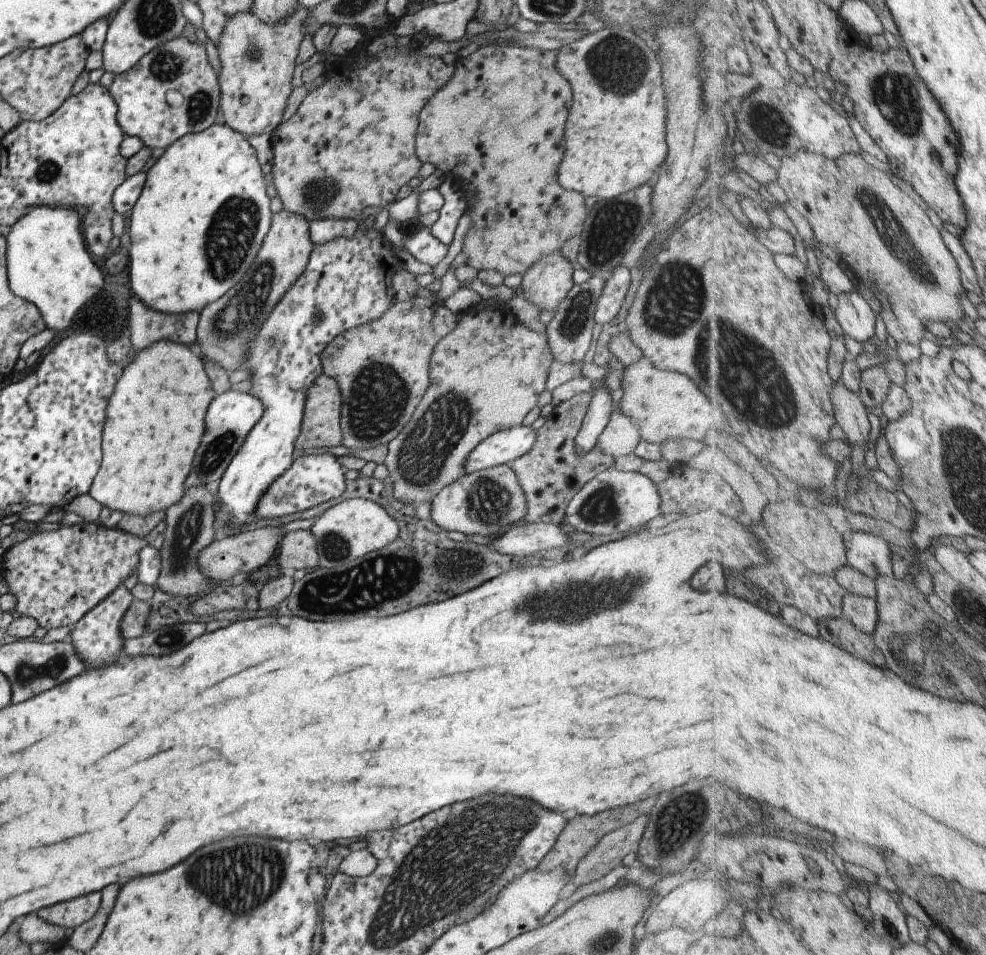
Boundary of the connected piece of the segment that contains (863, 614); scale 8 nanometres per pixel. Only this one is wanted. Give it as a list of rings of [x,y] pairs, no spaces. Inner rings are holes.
[[[853,593],[844,598],[844,616],[853,621],[863,632],[873,635],[879,622],[878,600]]]

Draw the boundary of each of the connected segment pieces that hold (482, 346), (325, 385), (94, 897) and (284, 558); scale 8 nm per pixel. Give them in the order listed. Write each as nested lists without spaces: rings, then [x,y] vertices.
[[[481,301],[471,311],[460,314],[459,322],[455,324],[455,328],[433,346],[433,352],[429,356],[429,386],[427,386],[423,398],[420,399],[421,402],[417,404],[405,427],[386,445],[386,456],[383,464],[389,472],[387,480],[392,483],[393,498],[402,501],[410,510],[423,502],[431,501],[435,498],[437,492],[440,492],[443,488],[455,482],[459,476],[465,474],[463,472],[465,458],[469,456],[469,452],[472,452],[473,448],[477,447],[477,444],[480,444],[485,438],[497,432],[522,425],[523,418],[536,407],[538,396],[545,389],[545,376],[547,376],[547,370],[551,366],[551,358],[548,340],[545,340],[545,336],[535,332],[535,330],[525,328],[523,324],[516,321],[516,318],[506,306],[493,306],[493,304],[489,304],[487,301]]]
[[[319,374],[313,384],[305,392],[305,402],[303,402],[303,417],[301,429],[295,438],[294,448],[297,450],[307,450],[327,447],[337,447],[341,445],[341,392],[333,378]]]
[[[91,892],[87,896],[73,898],[63,904],[55,904],[49,908],[41,908],[37,916],[48,924],[75,929],[95,914],[99,904],[99,892]]]
[[[294,530],[279,540],[277,545],[277,563],[281,571],[291,573],[318,567],[318,555],[309,530]]]

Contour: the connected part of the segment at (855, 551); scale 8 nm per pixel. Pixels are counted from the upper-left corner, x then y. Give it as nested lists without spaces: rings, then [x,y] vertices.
[[[848,530],[845,544],[848,548],[849,562],[857,570],[871,578],[890,576],[893,572],[893,550],[889,542],[875,534]]]

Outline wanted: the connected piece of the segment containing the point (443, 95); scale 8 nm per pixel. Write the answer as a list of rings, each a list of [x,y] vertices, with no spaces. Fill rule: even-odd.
[[[488,42],[485,46],[479,47],[478,51],[469,55],[467,58],[457,58],[454,62],[454,72],[449,81],[441,86],[421,108],[418,115],[416,142],[414,144],[414,153],[421,163],[429,163],[440,170],[445,178],[449,178],[455,188],[459,188],[459,192],[465,197],[472,197],[475,202],[472,205],[465,206],[465,211],[470,215],[471,224],[463,235],[463,246],[461,252],[466,256],[465,266],[475,270],[476,272],[483,270],[495,270],[502,277],[518,274],[523,276],[529,266],[533,262],[537,262],[539,258],[551,254],[551,252],[560,252],[565,244],[565,240],[580,236],[583,220],[587,216],[585,209],[585,197],[577,192],[567,190],[559,186],[559,182],[555,180],[555,168],[559,158],[563,156],[563,130],[565,120],[571,108],[573,98],[571,95],[571,84],[555,70],[555,51],[539,50],[539,48],[527,48],[525,46],[501,46],[497,42]],[[501,116],[509,116],[509,120],[519,120],[519,126],[509,126],[513,130],[509,130],[509,136],[501,136]]]

